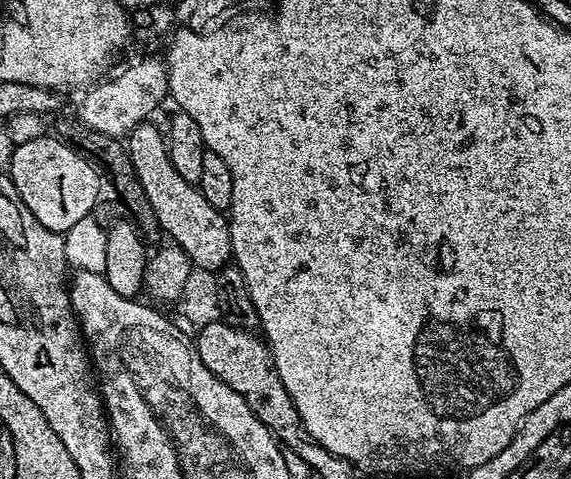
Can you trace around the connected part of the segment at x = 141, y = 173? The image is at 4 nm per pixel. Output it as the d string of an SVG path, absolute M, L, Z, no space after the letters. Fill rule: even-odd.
M154 121L136 125L136 129L128 136L128 150L132 165L136 169L136 177L140 185L144 185L144 193L148 193L148 205L152 205L152 213L156 213L159 228L174 238L171 239L173 246L184 249L195 268L213 273L221 271L232 259L232 241L227 216L212 209L212 205L204 201L197 186L184 181L184 177L180 177L180 173L172 169L163 128L158 128Z

